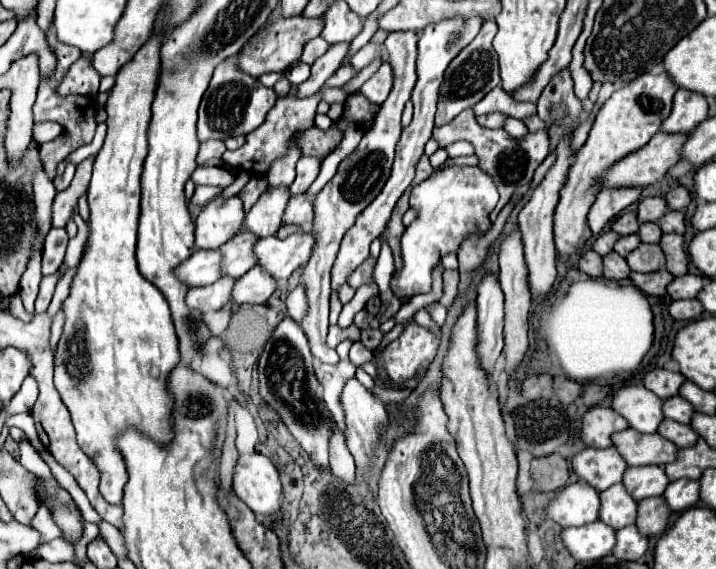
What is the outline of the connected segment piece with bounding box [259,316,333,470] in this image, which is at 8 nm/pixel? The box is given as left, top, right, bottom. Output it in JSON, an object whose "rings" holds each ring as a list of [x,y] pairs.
{"rings":[[[289,316],[275,328],[259,358],[259,394],[279,414],[281,422],[309,454],[313,464],[329,470],[329,440],[333,434],[331,412],[321,398],[321,384],[313,372],[313,354],[301,326]]]}

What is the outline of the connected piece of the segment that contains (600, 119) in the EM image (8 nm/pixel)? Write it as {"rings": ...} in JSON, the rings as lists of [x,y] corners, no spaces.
{"rings":[[[643,74],[625,88],[613,92],[613,96],[601,106],[593,128],[589,132],[587,142],[575,154],[573,164],[569,168],[567,182],[561,190],[559,204],[553,214],[553,232],[555,232],[555,250],[559,256],[571,256],[585,248],[587,240],[591,238],[589,226],[585,224],[585,216],[589,212],[589,204],[595,200],[593,184],[597,184],[597,176],[609,168],[609,162],[627,156],[643,148],[653,134],[659,132],[661,122],[669,116],[673,106],[673,96],[677,86],[665,74]]]}

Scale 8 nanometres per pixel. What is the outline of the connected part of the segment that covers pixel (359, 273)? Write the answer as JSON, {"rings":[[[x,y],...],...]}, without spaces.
{"rings":[[[365,260],[365,264],[361,264],[355,272],[351,272],[351,276],[347,278],[347,282],[353,286],[353,288],[359,288],[361,284],[365,284],[365,282],[371,282],[373,280],[373,276],[371,276],[371,272],[373,272],[373,266],[375,266],[375,260]]]}

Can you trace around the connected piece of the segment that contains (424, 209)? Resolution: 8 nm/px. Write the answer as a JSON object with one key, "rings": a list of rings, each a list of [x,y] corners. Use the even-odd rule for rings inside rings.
{"rings":[[[449,166],[443,172],[423,180],[411,190],[411,206],[419,210],[419,218],[405,228],[401,238],[403,272],[391,278],[391,290],[397,298],[427,294],[433,288],[433,270],[447,254],[459,254],[467,238],[481,236],[491,230],[489,212],[495,208],[499,192],[493,178],[477,166]]]}

